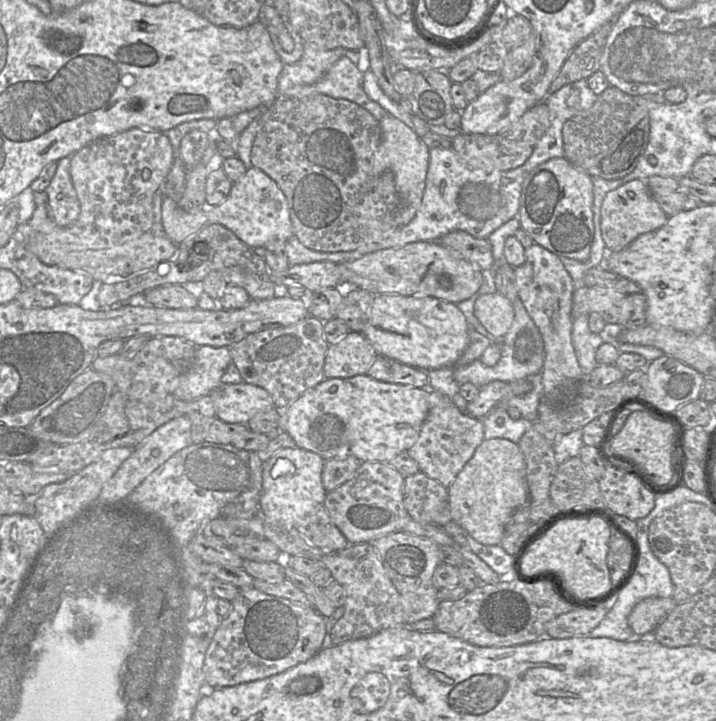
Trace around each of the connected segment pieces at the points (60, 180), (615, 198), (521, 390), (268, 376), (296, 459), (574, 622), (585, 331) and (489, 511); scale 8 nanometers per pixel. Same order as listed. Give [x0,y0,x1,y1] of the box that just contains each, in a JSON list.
[[45,156,80,227],[600,180,669,252],[465,380,532,419],[229,314,329,410],[259,448,327,529],[544,606,608,639],[572,315,604,377],[447,439,528,545]]

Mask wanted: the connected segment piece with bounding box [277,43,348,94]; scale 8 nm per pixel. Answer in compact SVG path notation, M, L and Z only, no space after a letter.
M304 43L302 57L293 64L283 66L278 76L278 94L295 85L315 84L347 51L348 49L343 47L326 50Z

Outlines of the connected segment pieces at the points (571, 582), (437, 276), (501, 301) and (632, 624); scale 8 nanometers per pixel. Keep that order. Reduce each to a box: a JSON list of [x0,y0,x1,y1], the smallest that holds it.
[[522,518,611,599],[338,241,483,304],[474,292,514,339],[628,597,676,636]]

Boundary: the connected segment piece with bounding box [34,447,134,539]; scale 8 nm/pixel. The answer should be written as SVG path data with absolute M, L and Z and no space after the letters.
M117 447L104 451L95 461L72 474L67 480L51 483L41 489L40 497L34 502L35 518L43 528L47 538L54 537L64 526L73 522L85 511L97 504L97 499L104 484L116 473L120 465L133 453L134 447Z

